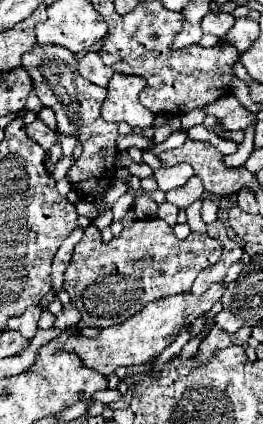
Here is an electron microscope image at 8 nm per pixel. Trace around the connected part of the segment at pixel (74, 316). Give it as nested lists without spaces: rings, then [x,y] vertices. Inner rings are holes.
[[[66,304],[64,310],[62,310],[62,314],[56,316],[54,326],[60,328],[60,330],[66,330],[66,328],[70,328],[70,326],[76,326],[78,322],[80,322],[80,312],[78,312],[78,308],[74,308],[74,304]]]

